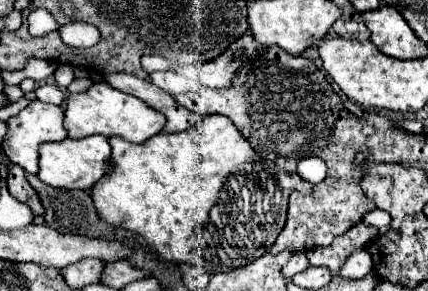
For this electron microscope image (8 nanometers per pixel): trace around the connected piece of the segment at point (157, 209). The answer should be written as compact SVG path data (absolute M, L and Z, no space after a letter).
M207 115L197 127L181 133L157 133L139 145L119 137L109 139L109 145L113 149L113 171L91 189L99 217L141 235L161 259L199 265L209 273L239 269L269 253L287 223L289 195L315 187L295 171L285 171L259 155L225 115Z

